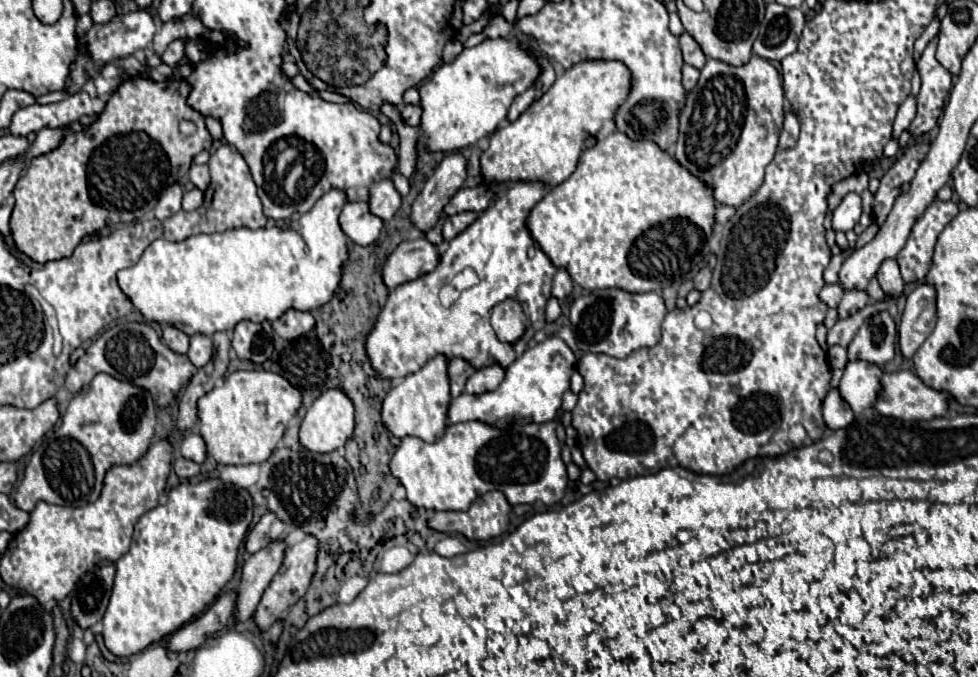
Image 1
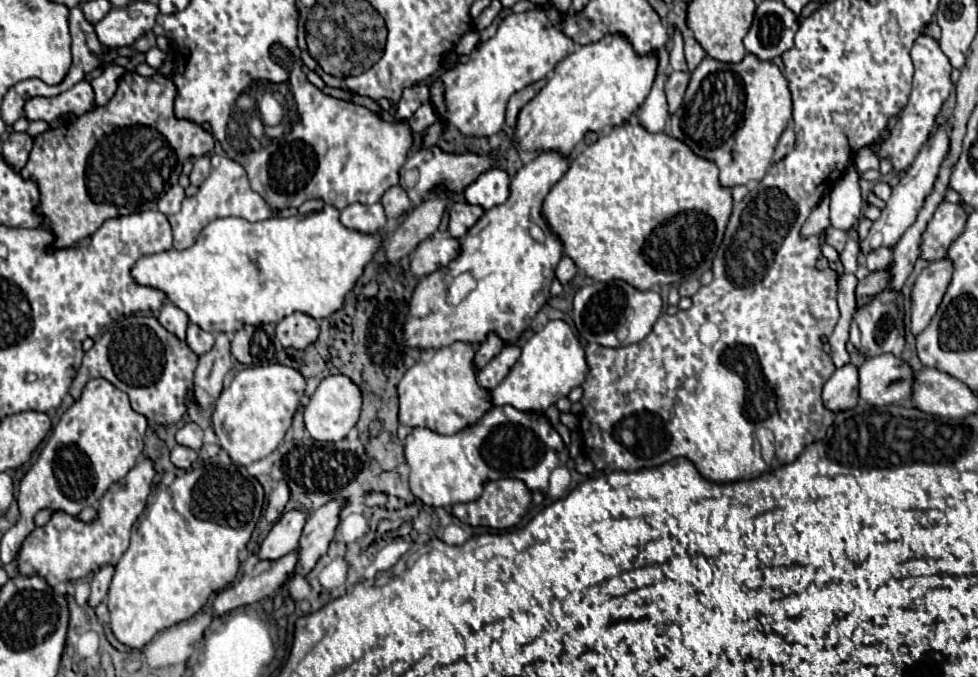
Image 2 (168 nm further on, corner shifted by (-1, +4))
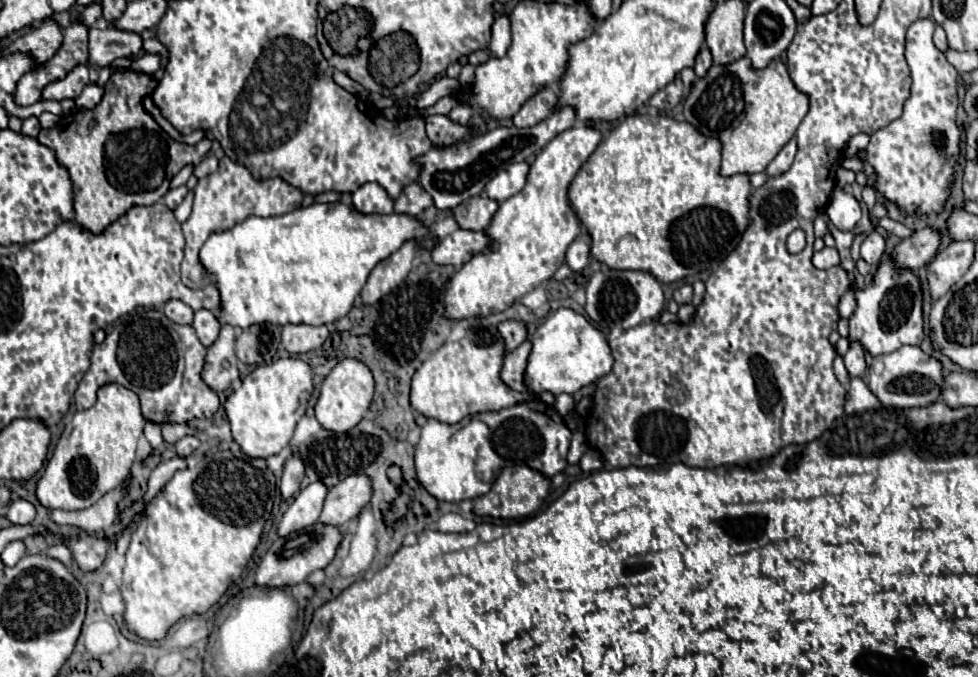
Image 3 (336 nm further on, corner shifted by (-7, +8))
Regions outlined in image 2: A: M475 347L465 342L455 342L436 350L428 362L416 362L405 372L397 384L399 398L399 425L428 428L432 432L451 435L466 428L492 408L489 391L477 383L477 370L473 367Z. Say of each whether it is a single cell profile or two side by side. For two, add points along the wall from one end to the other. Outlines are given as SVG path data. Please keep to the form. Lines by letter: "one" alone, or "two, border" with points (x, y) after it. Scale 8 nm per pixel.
A: one

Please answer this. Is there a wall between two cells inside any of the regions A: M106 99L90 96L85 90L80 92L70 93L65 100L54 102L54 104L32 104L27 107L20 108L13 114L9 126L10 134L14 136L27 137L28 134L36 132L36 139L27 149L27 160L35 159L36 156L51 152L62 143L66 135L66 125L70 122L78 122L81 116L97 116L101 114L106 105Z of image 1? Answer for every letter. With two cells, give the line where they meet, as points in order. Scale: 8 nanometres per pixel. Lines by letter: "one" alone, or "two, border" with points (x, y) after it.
A: two, border (64, 128), (62, 126), (54, 128), (45, 126), (37, 133)

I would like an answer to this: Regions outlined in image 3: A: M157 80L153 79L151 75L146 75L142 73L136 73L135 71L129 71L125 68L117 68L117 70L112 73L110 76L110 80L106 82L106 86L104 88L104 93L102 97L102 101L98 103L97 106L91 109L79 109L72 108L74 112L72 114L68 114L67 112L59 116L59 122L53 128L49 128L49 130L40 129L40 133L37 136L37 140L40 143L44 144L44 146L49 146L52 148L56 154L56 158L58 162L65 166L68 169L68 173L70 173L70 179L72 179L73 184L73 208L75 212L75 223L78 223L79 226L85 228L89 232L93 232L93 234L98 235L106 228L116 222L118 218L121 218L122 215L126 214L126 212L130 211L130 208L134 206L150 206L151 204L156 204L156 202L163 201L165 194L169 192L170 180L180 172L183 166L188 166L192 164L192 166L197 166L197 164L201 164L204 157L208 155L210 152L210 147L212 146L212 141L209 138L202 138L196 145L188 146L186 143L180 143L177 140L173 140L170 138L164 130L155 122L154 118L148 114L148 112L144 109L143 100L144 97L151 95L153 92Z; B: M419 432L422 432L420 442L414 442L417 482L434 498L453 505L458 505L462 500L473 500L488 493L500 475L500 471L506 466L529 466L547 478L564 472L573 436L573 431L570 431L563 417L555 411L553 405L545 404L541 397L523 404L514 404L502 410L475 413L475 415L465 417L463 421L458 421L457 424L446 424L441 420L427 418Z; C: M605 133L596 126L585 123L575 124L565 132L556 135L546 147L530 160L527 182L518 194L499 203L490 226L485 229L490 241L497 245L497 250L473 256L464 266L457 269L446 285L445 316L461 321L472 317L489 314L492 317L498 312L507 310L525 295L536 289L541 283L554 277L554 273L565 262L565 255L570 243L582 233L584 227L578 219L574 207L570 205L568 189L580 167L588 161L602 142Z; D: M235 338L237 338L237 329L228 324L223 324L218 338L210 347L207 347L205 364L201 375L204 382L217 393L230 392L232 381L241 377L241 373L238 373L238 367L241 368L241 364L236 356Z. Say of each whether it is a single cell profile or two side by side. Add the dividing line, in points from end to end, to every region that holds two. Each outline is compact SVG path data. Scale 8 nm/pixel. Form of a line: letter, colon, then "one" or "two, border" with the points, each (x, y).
A: one
B: one
C: one
D: one

